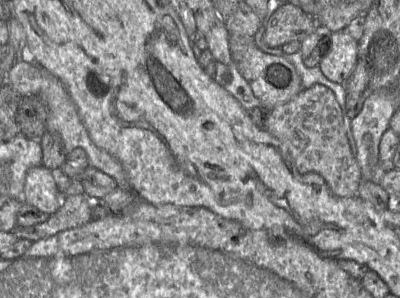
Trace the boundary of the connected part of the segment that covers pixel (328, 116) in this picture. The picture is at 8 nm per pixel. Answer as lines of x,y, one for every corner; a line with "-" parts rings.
313,85
302,89
293,99
271,110
265,130
284,145
300,174
317,173
325,180
333,195
349,198
357,196
361,183
361,170
356,160
357,149
350,128
351,120
329,88

